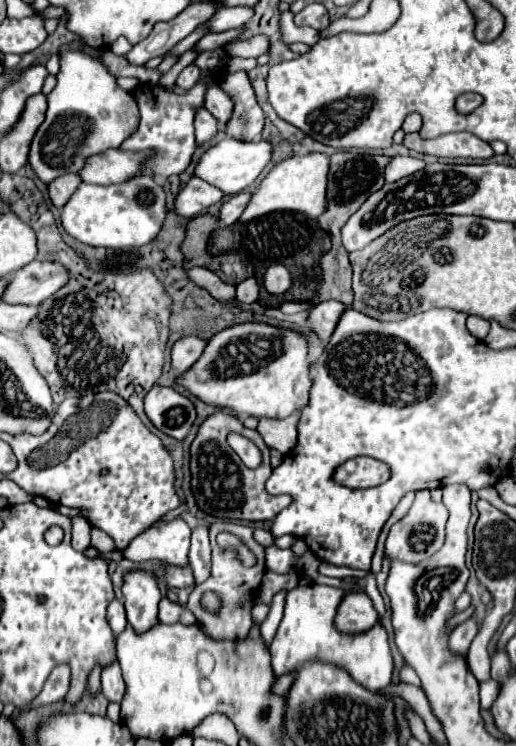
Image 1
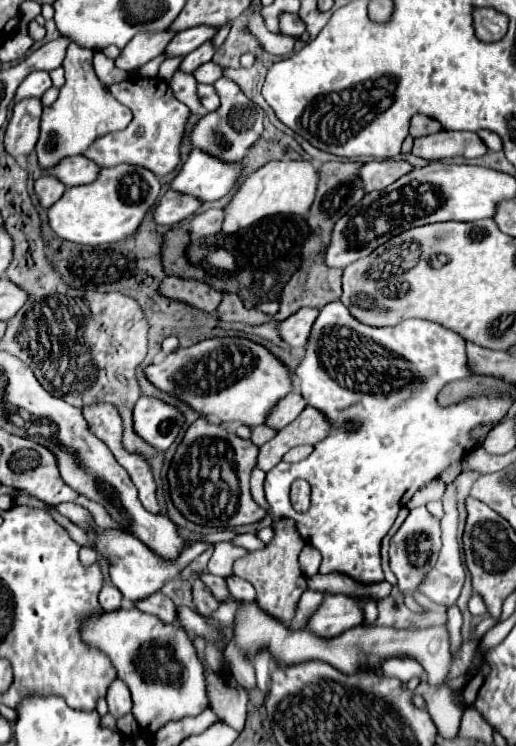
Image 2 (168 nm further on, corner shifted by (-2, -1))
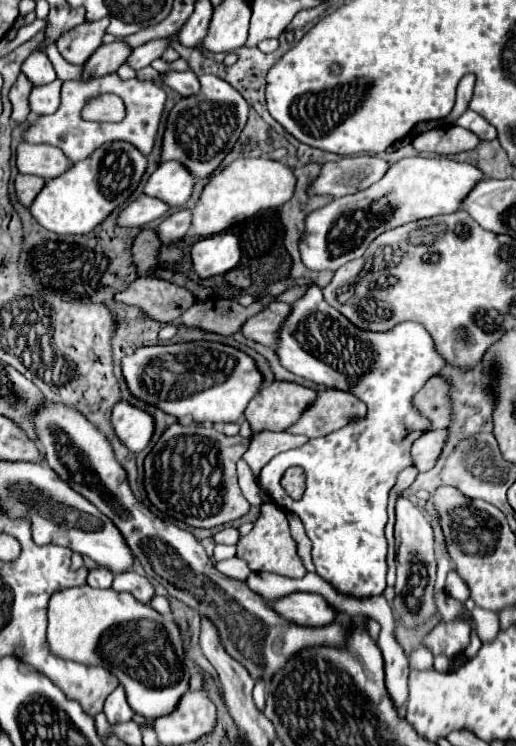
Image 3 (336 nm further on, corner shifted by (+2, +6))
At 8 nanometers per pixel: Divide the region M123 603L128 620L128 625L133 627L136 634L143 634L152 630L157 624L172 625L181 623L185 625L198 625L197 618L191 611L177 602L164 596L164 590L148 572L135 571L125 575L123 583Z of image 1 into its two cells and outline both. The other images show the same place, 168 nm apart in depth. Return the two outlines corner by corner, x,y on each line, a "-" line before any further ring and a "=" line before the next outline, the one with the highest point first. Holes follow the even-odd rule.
135,571
125,575
123,583
123,603
128,620
128,625
133,627
136,634
143,634
152,630
159,623
159,601
164,597
164,590
148,572
=
162,597
159,601
159,623
172,625
181,623
185,625
198,625
197,618
191,613
191,611
177,602
171,602
167,597

